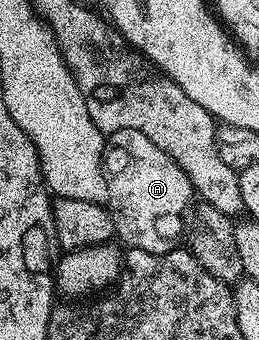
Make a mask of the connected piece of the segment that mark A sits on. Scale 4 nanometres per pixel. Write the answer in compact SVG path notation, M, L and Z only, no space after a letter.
M133 128L106 135L103 175L107 178L106 205L124 247L164 254L180 245L179 237L185 234L182 214L193 199L193 187L189 176L149 136L133 132Z

